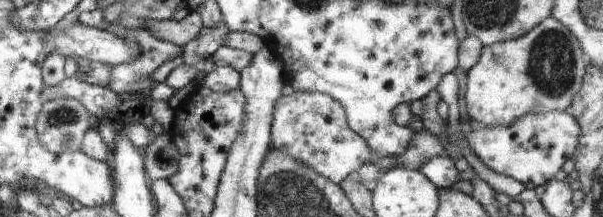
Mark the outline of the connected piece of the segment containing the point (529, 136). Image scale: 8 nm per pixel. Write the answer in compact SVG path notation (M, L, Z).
M555 110L547 113L527 113L509 127L500 124L489 126L472 118L460 118L459 129L471 151L481 159L483 165L495 173L519 181L529 189L545 185L555 178L563 163L573 157L581 135L579 123L569 113Z

